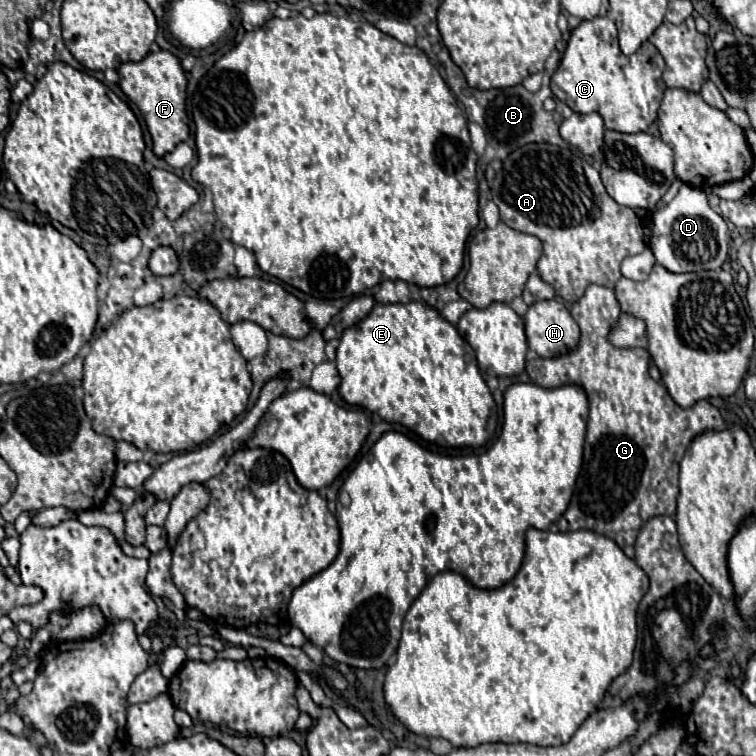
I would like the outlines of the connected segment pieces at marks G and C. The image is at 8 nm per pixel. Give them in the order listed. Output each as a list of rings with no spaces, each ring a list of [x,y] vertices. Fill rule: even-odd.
[[[591,284],[581,300],[577,300],[571,308],[575,322],[581,328],[581,340],[577,348],[565,356],[549,358],[549,360],[531,360],[527,362],[529,378],[541,388],[559,388],[565,384],[577,384],[585,390],[589,400],[589,424],[587,424],[587,440],[583,466],[575,484],[573,498],[565,514],[557,520],[557,528],[561,532],[569,530],[593,530],[607,538],[611,538],[617,546],[627,546],[635,542],[635,536],[643,522],[657,514],[675,514],[677,496],[679,496],[679,462],[685,454],[685,448],[703,432],[725,430],[727,424],[719,410],[711,406],[707,400],[701,400],[693,408],[679,408],[667,390],[657,384],[647,368],[649,368],[649,352],[643,348],[617,348],[609,342],[609,332],[613,328],[615,318],[621,316],[621,308],[617,304],[615,292],[605,286]]]
[[[599,16],[595,20],[583,20],[571,32],[565,56],[563,56],[557,72],[551,78],[551,90],[561,102],[565,102],[577,114],[591,114],[591,112],[601,114],[605,120],[605,128],[609,128],[609,130],[625,132],[625,134],[647,132],[649,126],[653,124],[653,120],[657,118],[657,110],[663,100],[663,90],[667,88],[661,78],[663,68],[665,68],[665,60],[651,42],[643,42],[635,54],[625,56],[619,50],[617,30],[615,30],[613,20],[609,20],[607,16],[603,16],[603,18]]]

